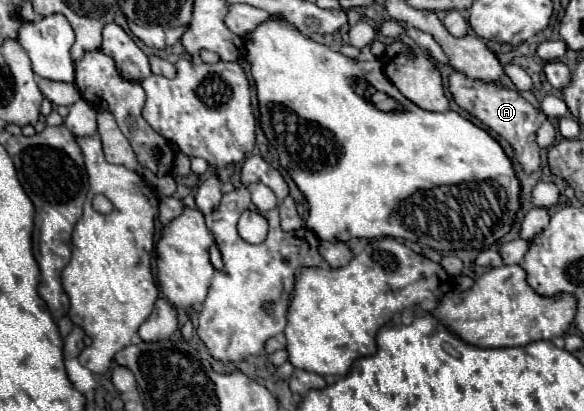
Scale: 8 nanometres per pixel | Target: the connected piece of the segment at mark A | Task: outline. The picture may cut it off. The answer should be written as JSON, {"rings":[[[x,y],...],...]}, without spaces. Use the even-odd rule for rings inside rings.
{"rings":[[[454,72],[450,76],[450,92],[456,100],[456,104],[476,116],[484,126],[492,128],[496,134],[506,138],[510,146],[516,150],[516,156],[524,168],[524,172],[536,172],[540,168],[540,148],[536,144],[536,130],[546,120],[544,112],[534,108],[530,102],[526,102],[516,90],[508,90],[498,82],[484,82],[484,80],[472,80],[464,76],[462,72]]]}

